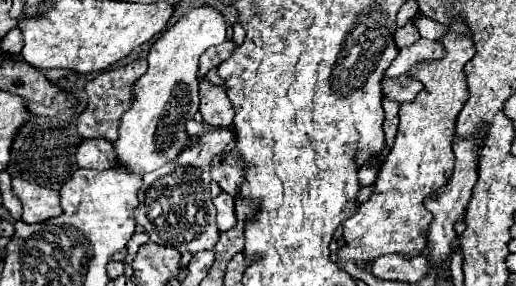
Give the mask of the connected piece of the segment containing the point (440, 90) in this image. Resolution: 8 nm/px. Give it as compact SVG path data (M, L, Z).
M454 16L450 20L446 34L440 36L436 44L444 46L444 58L416 62L406 72L408 78L418 78L424 84L424 90L418 92L412 102L400 104L398 134L386 162L378 172L376 192L372 192L372 196L350 220L342 222L344 240L348 242L338 250L342 262L372 262L378 256L390 252L414 256L422 254L426 248L422 234L432 222L432 214L424 208L422 200L436 194L436 190L446 184L454 168L454 120L466 102L466 76L462 68L474 56L474 42L466 24L462 22L462 16Z

